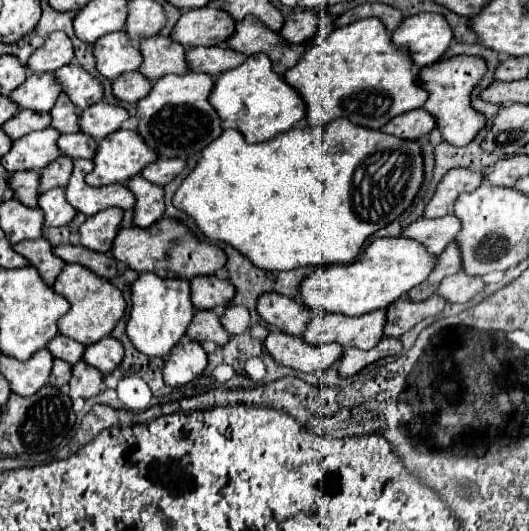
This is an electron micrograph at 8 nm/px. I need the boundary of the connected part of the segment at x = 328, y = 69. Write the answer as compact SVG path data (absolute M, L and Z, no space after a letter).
M379 17L359 19L335 29L321 43L309 43L303 61L283 77L303 95L309 125L325 125L345 117L357 125L381 129L393 117L419 109L429 97L419 85L409 49L405 45L397 47L391 41L391 31Z

